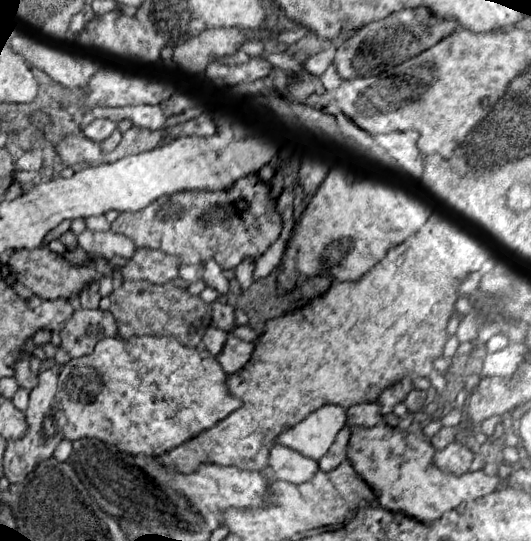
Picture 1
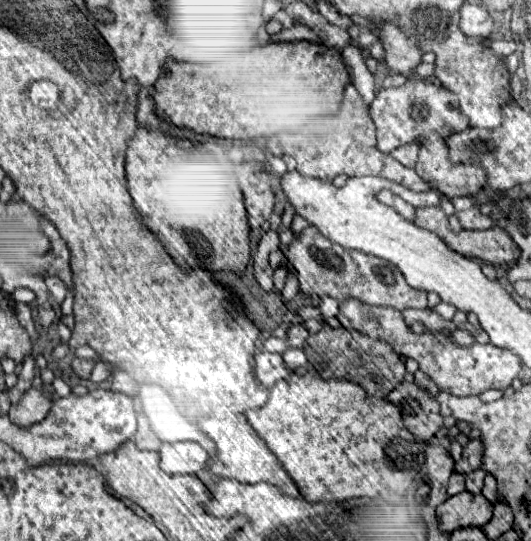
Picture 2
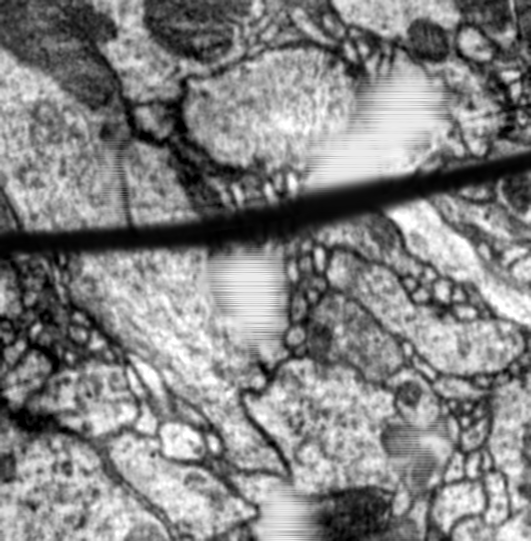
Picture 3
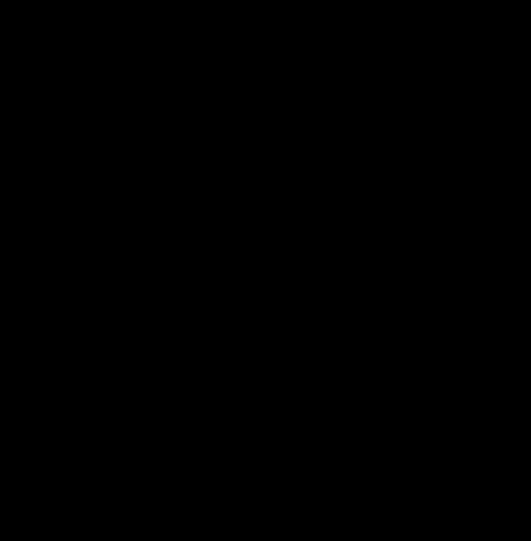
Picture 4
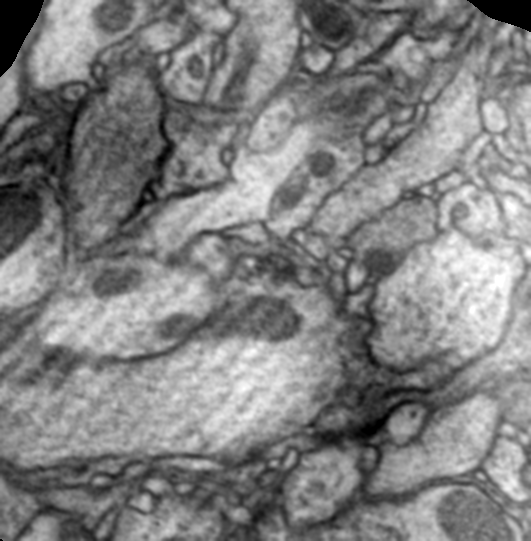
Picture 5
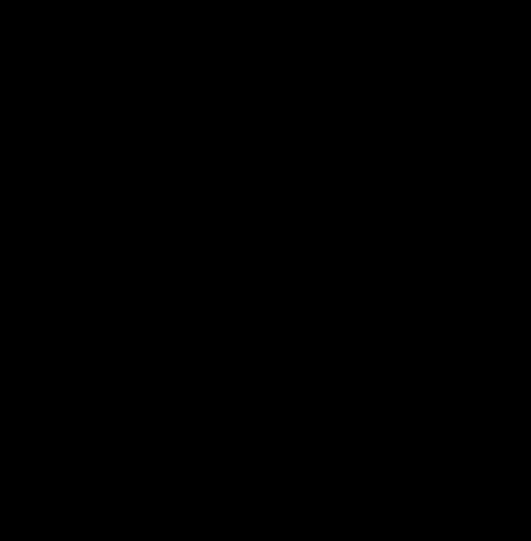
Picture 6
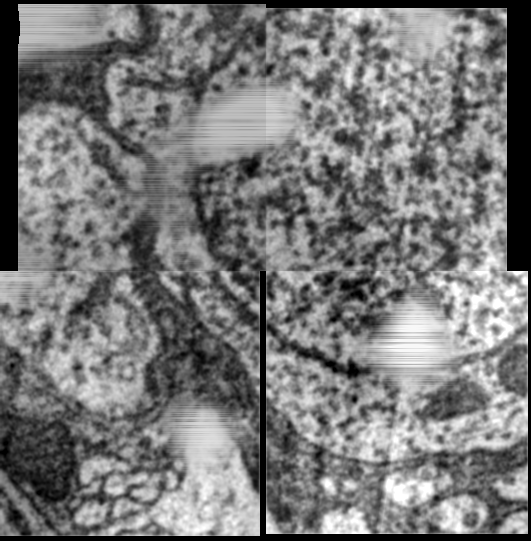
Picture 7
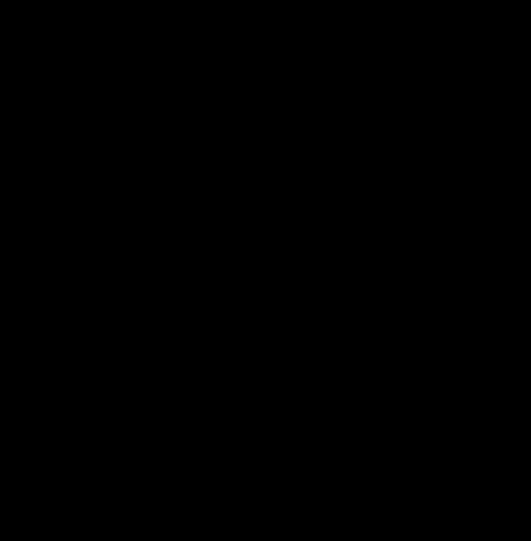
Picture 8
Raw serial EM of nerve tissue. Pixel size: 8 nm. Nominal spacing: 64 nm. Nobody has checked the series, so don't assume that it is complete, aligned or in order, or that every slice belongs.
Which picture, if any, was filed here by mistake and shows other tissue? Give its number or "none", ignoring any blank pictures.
7

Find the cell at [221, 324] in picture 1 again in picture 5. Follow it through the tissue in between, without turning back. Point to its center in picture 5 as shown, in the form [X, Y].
[337, 263]

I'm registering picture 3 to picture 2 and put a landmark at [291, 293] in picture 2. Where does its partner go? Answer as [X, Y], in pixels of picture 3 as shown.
[286, 248]

